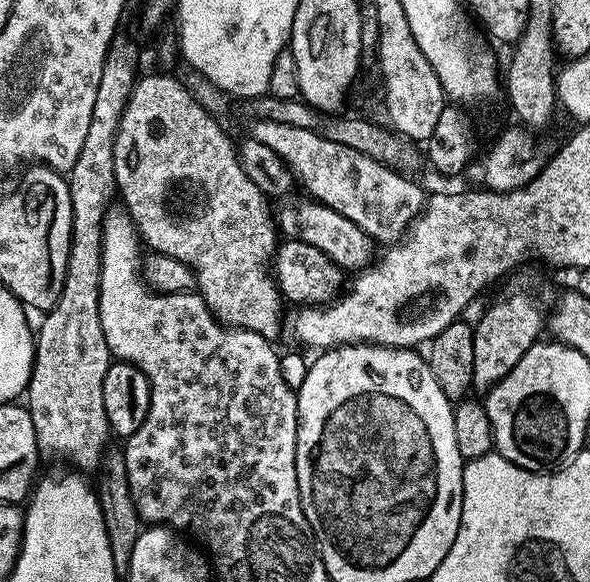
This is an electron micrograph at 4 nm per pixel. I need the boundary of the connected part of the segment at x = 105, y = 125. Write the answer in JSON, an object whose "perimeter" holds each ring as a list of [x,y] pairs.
{"perimeter":[[[122,34],[115,35],[106,53],[96,102],[92,105],[92,122],[76,166],[68,173],[72,194],[72,238],[64,290],[53,312],[41,317],[42,329],[36,332],[34,369],[24,393],[25,407],[30,410],[36,442],[43,457],[59,456],[71,460],[75,469],[90,474],[102,462],[102,454],[112,440],[108,414],[104,414],[104,374],[112,362],[110,347],[100,326],[100,276],[102,274],[102,223],[116,200],[116,134],[128,98],[140,79],[138,48]]]}

